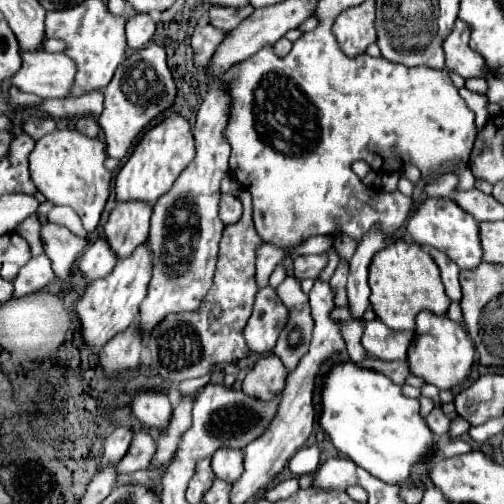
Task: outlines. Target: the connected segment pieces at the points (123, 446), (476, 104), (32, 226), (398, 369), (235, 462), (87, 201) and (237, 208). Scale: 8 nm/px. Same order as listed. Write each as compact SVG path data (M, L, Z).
M123 427L113 431L107 439L105 439L105 445L103 445L103 453L101 453L101 467L107 467L111 463L117 463L125 451L129 449L129 443L131 443L131 437L129 431L125 431Z
M459 89L459 95L465 99L467 107L475 113L475 127L477 131L483 129L483 125L489 121L489 113L487 113L487 97L479 95L479 93L471 93L469 89Z
M29 215L27 219L23 219L17 227L15 227L15 233L19 233L31 247L31 253L33 255L41 255L43 253L43 247L41 247L41 241L39 241L39 229L41 229L41 223L37 219L37 215Z
M373 361L373 365L371 365L369 369L387 375L387 377L389 377L393 383L397 383L397 385L405 383L405 377L409 375L407 363L397 363L397 361L393 361L393 363L387 363L387 361Z
M227 447L215 451L211 457L211 467L217 479L235 483L243 475L243 451L231 451Z
M55 129L53 133L41 137L35 143L35 149L29 153L31 181L55 205L73 207L81 217L83 227L93 231L109 197L111 171L107 171L103 165L105 157L105 143L99 139L91 139L75 129Z
M223 195L221 197L221 219L225 225L233 225L241 219L243 213L243 205L237 197L233 195Z

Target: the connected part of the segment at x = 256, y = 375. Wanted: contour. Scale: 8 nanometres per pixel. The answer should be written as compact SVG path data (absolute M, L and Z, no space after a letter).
M277 355L263 357L243 379L243 391L257 399L271 399L275 393L283 391L287 371Z

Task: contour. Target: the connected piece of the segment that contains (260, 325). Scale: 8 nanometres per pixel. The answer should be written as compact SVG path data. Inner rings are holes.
M275 289L257 291L253 313L245 325L245 343L251 353L267 353L275 347L281 327L285 327L285 305L277 299Z

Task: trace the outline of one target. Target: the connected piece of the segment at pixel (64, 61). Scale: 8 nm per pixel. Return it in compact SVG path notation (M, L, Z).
M37 51L37 55L21 55L23 67L13 79L11 85L39 97L61 99L69 95L77 65L65 53L47 53Z

